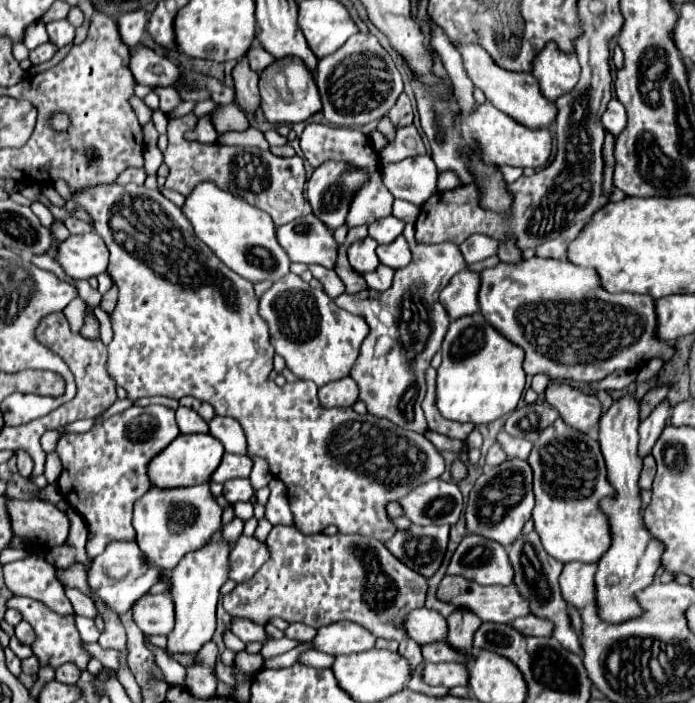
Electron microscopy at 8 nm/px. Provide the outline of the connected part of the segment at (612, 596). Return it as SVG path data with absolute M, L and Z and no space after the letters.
M624 394L600 418L600 446L608 468L608 480L616 488L616 496L602 502L602 510L610 518L612 526L612 546L598 562L596 602L600 618L610 624L620 624L642 614L632 594L652 584L654 572L660 568L660 554L662 554L662 546L658 546L660 542L656 542L648 534L640 514L638 476L642 470L642 460L636 450L638 424L640 424L640 400L632 394Z

